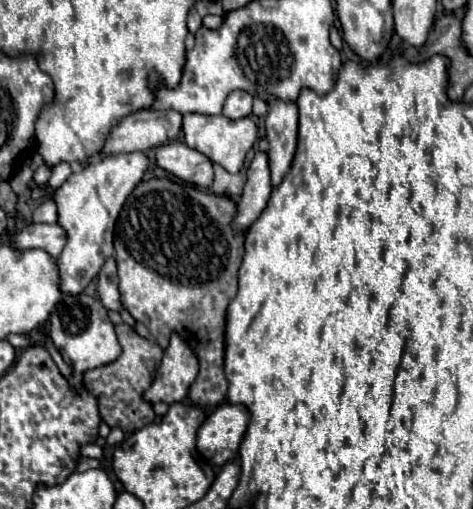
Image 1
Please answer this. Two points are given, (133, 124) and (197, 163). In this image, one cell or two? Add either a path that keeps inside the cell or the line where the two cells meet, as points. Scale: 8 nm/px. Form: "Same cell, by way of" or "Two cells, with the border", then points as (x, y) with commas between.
Two cells, with the border (154, 151), (157, 146), (162, 146), (167, 142), (172, 142), (173, 140), (180, 138)

